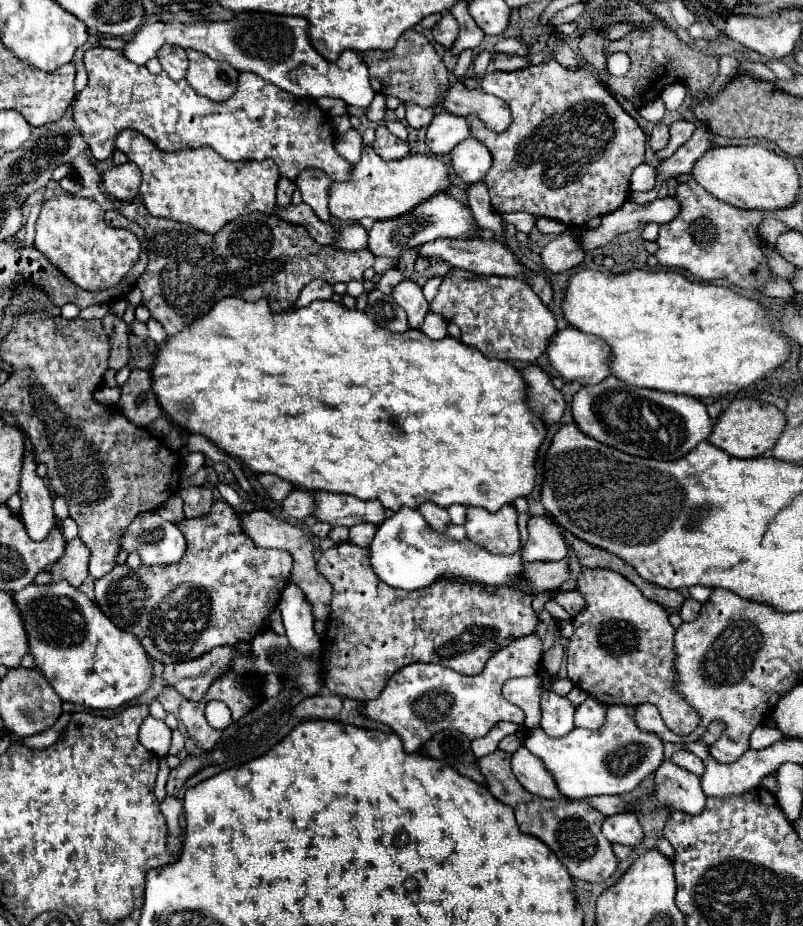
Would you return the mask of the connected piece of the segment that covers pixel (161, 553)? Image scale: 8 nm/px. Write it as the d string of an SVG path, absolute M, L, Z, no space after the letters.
M148 511L130 523L120 547L128 553L138 551L146 565L170 565L184 555L186 539L174 523L162 519L156 511Z

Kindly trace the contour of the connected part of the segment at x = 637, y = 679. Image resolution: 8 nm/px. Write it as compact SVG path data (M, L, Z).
M608 569L582 571L576 587L586 599L586 609L574 617L574 635L568 641L568 679L606 705L636 707L652 703L658 707L662 721L676 735L688 735L698 727L698 713L672 689L674 675L674 627L664 607L648 601L626 577Z

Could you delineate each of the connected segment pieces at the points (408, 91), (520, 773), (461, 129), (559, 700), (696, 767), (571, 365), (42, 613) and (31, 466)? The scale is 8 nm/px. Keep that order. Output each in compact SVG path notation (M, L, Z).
M408 29L398 39L398 45L390 51L366 51L364 61L370 69L370 83L376 93L394 95L404 103L414 101L420 107L432 107L434 111L440 111L444 95L450 87L448 71L442 63L442 57L420 31Z
M520 747L514 755L512 755L512 773L516 775L516 779L534 795L540 797L548 797L548 799L560 799L560 801L568 801L566 797L562 797L552 781L552 775L544 769L542 761L528 753L526 747Z
M440 111L426 131L426 145L432 155L446 155L470 135L468 119Z
M544 691L540 727L550 737L562 737L570 733L574 729L574 705L554 691Z
M676 751L672 757L670 757L670 761L672 763L676 763L678 767L682 767L682 769L686 769L686 771L690 771L690 773L694 773L694 775L702 775L704 773L704 763L694 755L694 753L688 753L688 751Z
M566 327L560 333L556 333L548 347L546 347L548 359L552 367L566 379L566 381L578 381L580 385L596 385L604 381L610 371L610 349L600 341L600 337L592 337L590 333L580 333L574 327Z
M60 581L48 585L32 583L26 589L18 591L14 597L18 609L22 611L24 625L28 629L30 653L34 655L38 669L44 671L46 679L52 683L54 691L64 701L86 705L90 709L118 709L120 705L146 693L154 675L150 655L146 653L136 635L118 629L84 593L68 585L66 581Z
M28 439L18 495L22 497L20 517L30 539L44 541L48 537L48 531L52 531L52 527L56 525L56 517L52 511L52 495L44 487L44 481L36 475L36 461Z

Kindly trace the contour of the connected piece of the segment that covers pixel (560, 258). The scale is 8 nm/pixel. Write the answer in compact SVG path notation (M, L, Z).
M566 231L548 243L540 253L540 257L548 271L562 273L576 267L584 259L584 251L576 243L576 233Z

